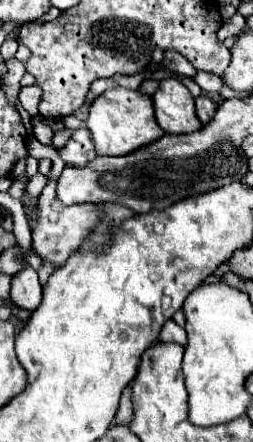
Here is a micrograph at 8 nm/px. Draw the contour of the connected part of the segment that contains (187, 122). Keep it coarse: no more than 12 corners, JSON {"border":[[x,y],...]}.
{"border":[[178,79],[160,81],[152,99],[166,133],[202,129],[194,99]]}

